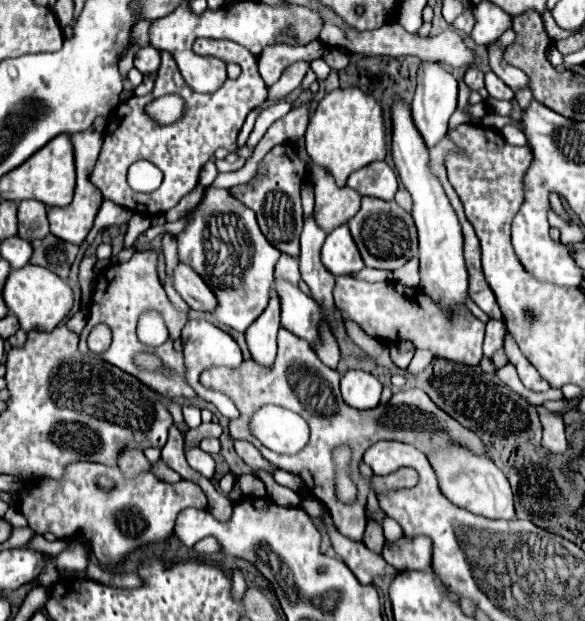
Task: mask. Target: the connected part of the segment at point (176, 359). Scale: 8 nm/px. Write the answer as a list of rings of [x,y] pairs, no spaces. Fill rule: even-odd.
[[[136,251],[132,255],[132,259],[128,263],[116,263],[112,265],[112,273],[100,273],[96,277],[96,291],[92,295],[92,305],[90,305],[90,315],[88,315],[88,323],[80,333],[80,351],[84,355],[90,355],[88,347],[86,347],[86,337],[90,333],[90,329],[98,323],[106,323],[112,329],[112,347],[102,353],[100,357],[104,361],[108,361],[110,365],[134,375],[136,379],[140,379],[144,385],[154,387],[156,391],[160,391],[160,379],[186,379],[186,367],[184,367],[184,349],[182,349],[182,339],[180,339],[180,331],[186,325],[186,315],[176,311],[170,301],[166,301],[166,293],[158,281],[158,273],[156,273],[156,253],[154,251]],[[146,311],[156,311],[162,315],[162,319],[166,321],[166,327],[170,331],[170,337],[164,345],[160,347],[146,347],[138,341],[136,337],[136,323],[138,317]],[[136,353],[152,353],[156,355],[162,365],[168,369],[168,373],[164,371],[142,371],[136,367],[134,363],[134,355]]]

